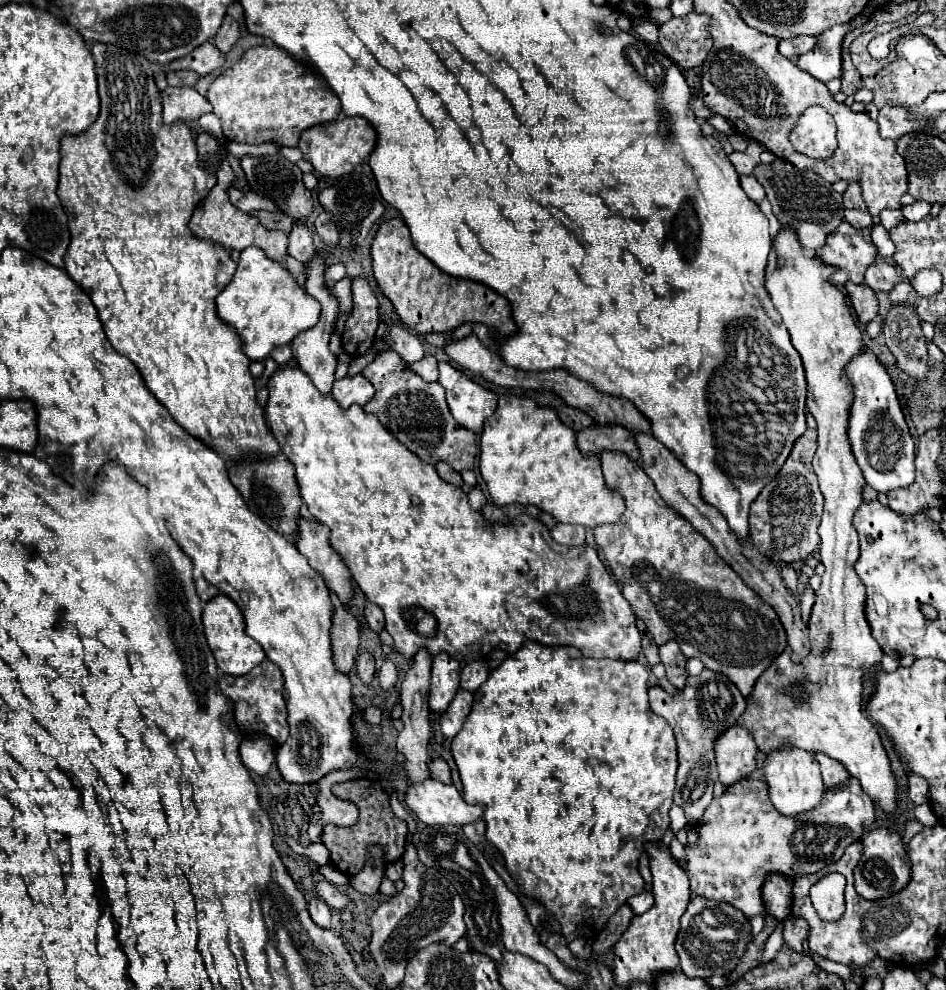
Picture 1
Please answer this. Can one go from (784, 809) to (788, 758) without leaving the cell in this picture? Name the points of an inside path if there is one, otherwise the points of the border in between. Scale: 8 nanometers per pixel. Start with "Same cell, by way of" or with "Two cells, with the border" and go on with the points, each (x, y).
Same cell, by way of (794, 796)

